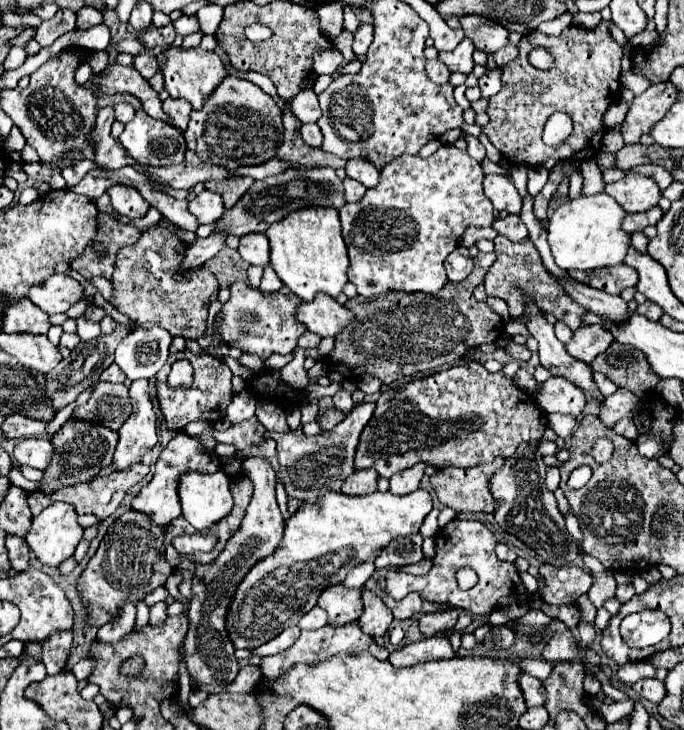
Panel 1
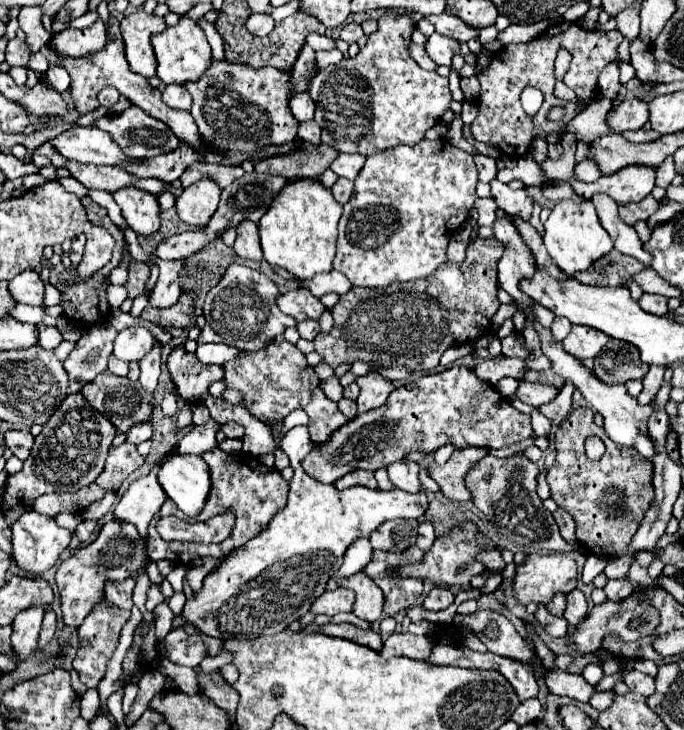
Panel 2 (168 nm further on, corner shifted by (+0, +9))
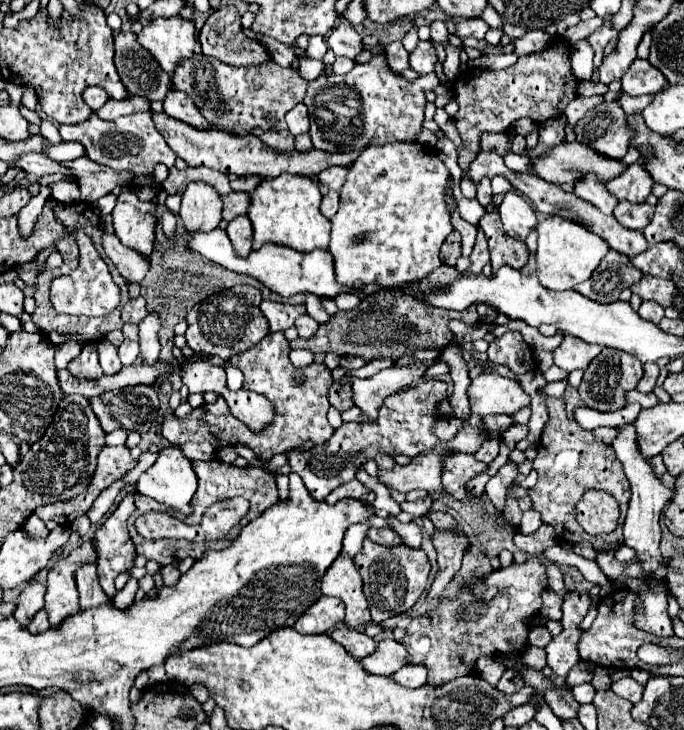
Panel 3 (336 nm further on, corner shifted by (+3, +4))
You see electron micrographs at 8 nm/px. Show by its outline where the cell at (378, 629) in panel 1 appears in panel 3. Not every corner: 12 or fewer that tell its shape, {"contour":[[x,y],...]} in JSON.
{"contour":[[341,553],[321,581],[323,595],[345,603],[345,625],[371,621],[363,581]]}

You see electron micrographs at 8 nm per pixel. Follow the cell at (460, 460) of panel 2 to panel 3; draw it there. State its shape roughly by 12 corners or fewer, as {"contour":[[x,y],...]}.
{"contour":[[439,453],[413,457],[393,471],[379,469],[383,485],[401,493],[425,489],[447,495]]}

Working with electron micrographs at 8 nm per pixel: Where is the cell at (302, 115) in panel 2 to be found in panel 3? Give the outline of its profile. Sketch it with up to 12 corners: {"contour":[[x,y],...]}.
{"contour":[[303,103],[285,119],[293,135],[309,131],[309,115]]}

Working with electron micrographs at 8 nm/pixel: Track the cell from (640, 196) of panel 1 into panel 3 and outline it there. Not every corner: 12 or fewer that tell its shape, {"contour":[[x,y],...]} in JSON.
{"contour":[[639,163],[607,181],[619,201],[643,203],[653,187]]}

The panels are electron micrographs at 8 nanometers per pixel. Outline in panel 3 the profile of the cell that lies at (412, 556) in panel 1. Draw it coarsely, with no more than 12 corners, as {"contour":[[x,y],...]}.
{"contour":[[371,527],[367,537],[387,547],[401,545],[393,529]]}

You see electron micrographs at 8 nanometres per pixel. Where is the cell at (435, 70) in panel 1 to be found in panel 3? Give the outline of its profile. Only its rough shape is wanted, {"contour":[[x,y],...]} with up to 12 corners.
{"contour":[[401,41],[385,47],[391,69],[409,69],[409,53]]}

